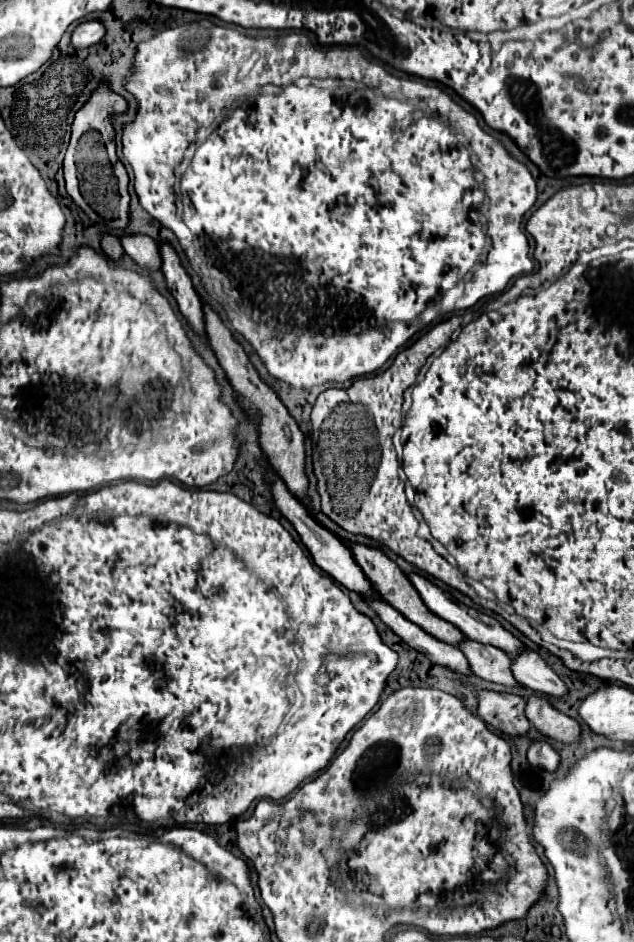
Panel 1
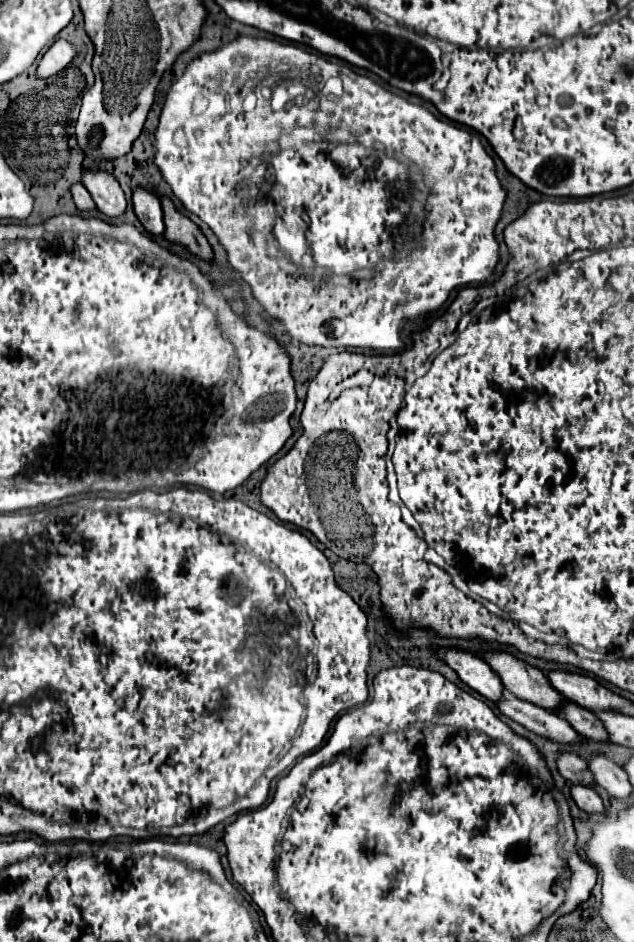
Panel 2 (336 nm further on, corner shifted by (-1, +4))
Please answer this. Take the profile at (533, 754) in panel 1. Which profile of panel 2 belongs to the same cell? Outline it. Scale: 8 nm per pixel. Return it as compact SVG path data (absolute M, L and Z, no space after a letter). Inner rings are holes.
M572 785L570 787L570 795L572 799L576 801L576 805L584 811L590 811L590 813L604 813L604 805L602 805L602 799L598 797L598 793L592 789L592 787L586 787L586 785Z

